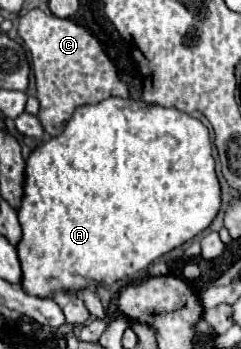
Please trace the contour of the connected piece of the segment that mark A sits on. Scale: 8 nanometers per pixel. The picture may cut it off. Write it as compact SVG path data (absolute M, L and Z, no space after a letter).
M110 97L96 105L78 107L60 135L38 145L26 161L24 193L26 195L18 209L18 219L20 219L24 235L16 249L18 249L20 263L22 263L22 289L26 293L38 295L38 297L50 297L54 293L66 293L70 289L84 289L90 283L112 285L124 277L132 277L134 273L146 269L160 255L164 255L164 253L172 251L174 247L180 247L182 243L200 235L214 221L214 217L220 211L220 203L222 203L220 181L214 171L214 157L212 157L212 143L210 143L208 127L200 119L196 119L180 109L146 105L140 99L134 101L134 99L122 99L122 97Z

